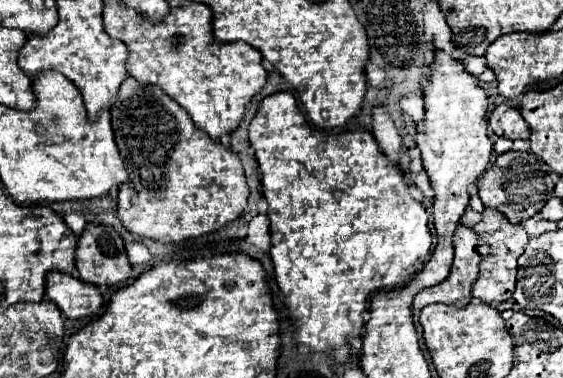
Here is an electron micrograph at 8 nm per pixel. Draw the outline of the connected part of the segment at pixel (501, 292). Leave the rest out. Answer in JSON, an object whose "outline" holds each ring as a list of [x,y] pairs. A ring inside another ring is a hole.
{"outline":[[[486,208],[482,214],[482,220],[474,226],[478,236],[488,244],[490,252],[480,262],[480,276],[474,282],[472,296],[482,300],[484,304],[500,304],[512,298],[514,286],[516,286],[516,260],[524,252],[528,244],[528,234],[522,228],[522,224],[510,224],[502,212],[496,212],[494,208]]]}

